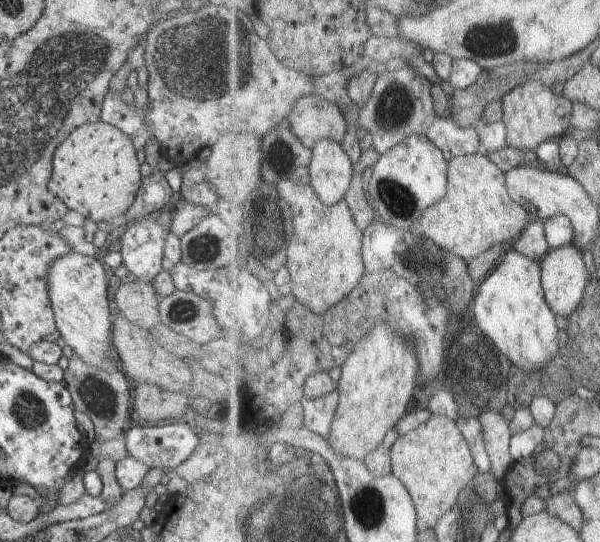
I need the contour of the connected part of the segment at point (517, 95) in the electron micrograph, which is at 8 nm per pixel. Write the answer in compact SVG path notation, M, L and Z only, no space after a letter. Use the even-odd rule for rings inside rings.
M530 82L516 88L504 99L505 118L510 130L510 144L520 150L537 150L544 142L555 138L567 137L574 130L572 118L575 112L575 103L564 94L552 93L552 88L544 86L542 82Z

